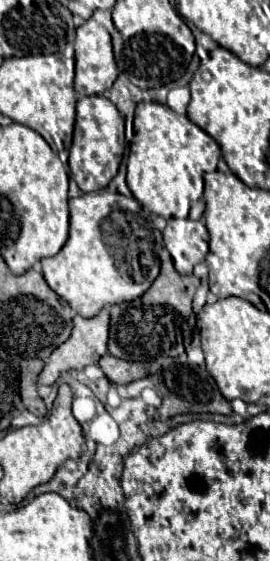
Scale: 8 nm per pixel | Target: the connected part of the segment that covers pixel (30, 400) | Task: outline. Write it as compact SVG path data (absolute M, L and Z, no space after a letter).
M40 358L24 360L20 364L20 396L26 408L36 416L46 416L46 406L36 392L36 380L42 368L44 368L44 362Z

